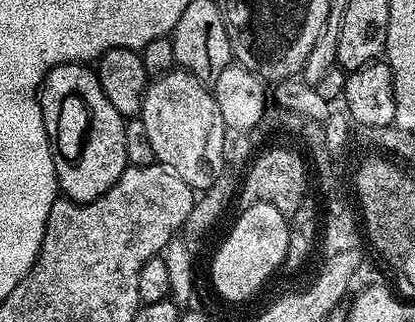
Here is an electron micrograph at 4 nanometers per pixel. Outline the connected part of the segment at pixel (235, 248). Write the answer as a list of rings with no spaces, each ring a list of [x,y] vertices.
[[[257,205],[256,211],[236,215],[234,222],[213,257],[213,285],[223,300],[245,301],[263,288],[265,272],[281,261],[281,253],[285,253],[285,236],[291,230],[281,226],[280,217],[267,211],[266,205]]]

